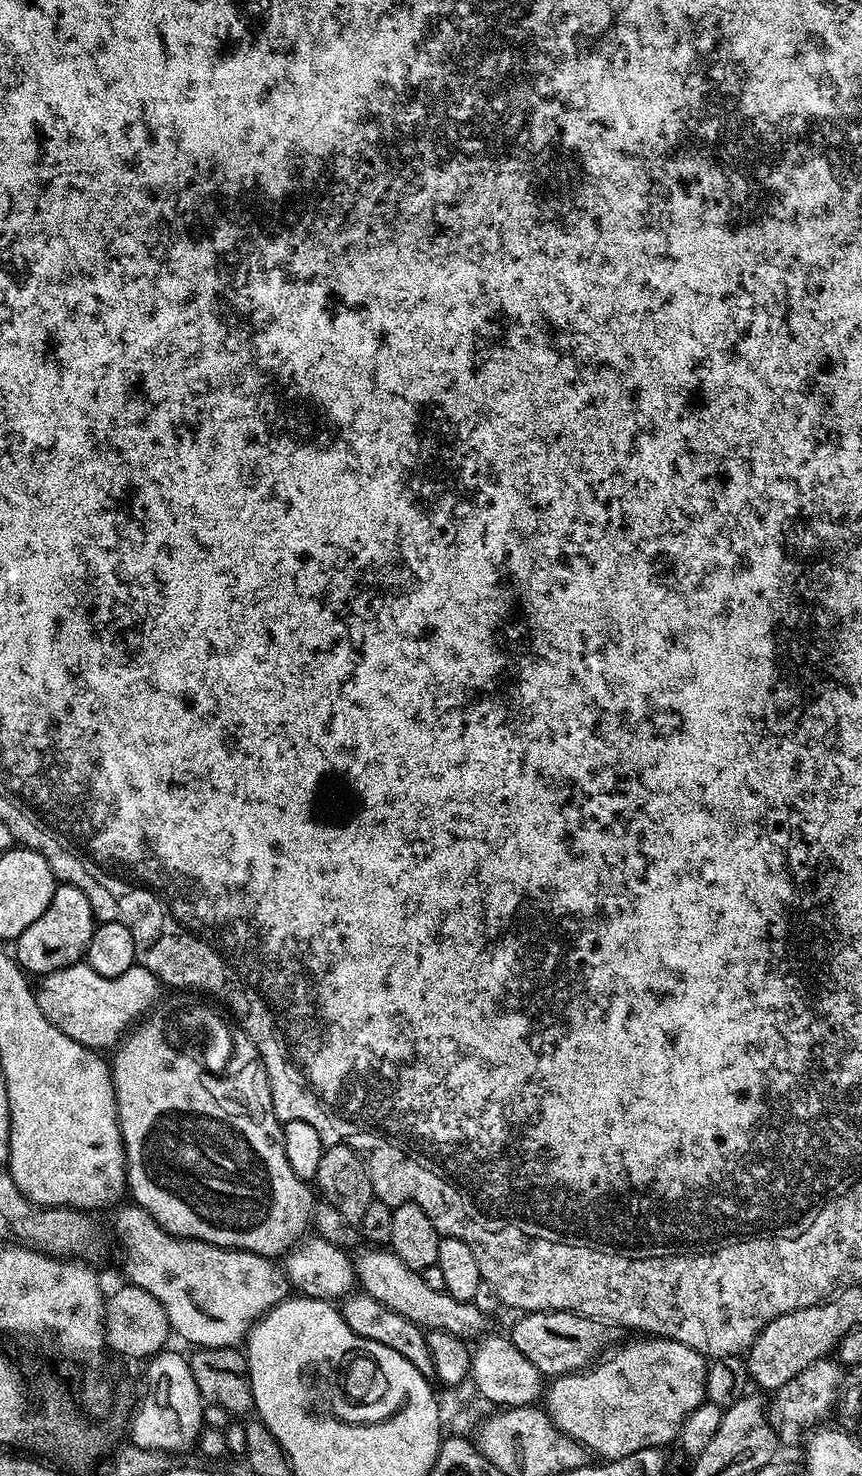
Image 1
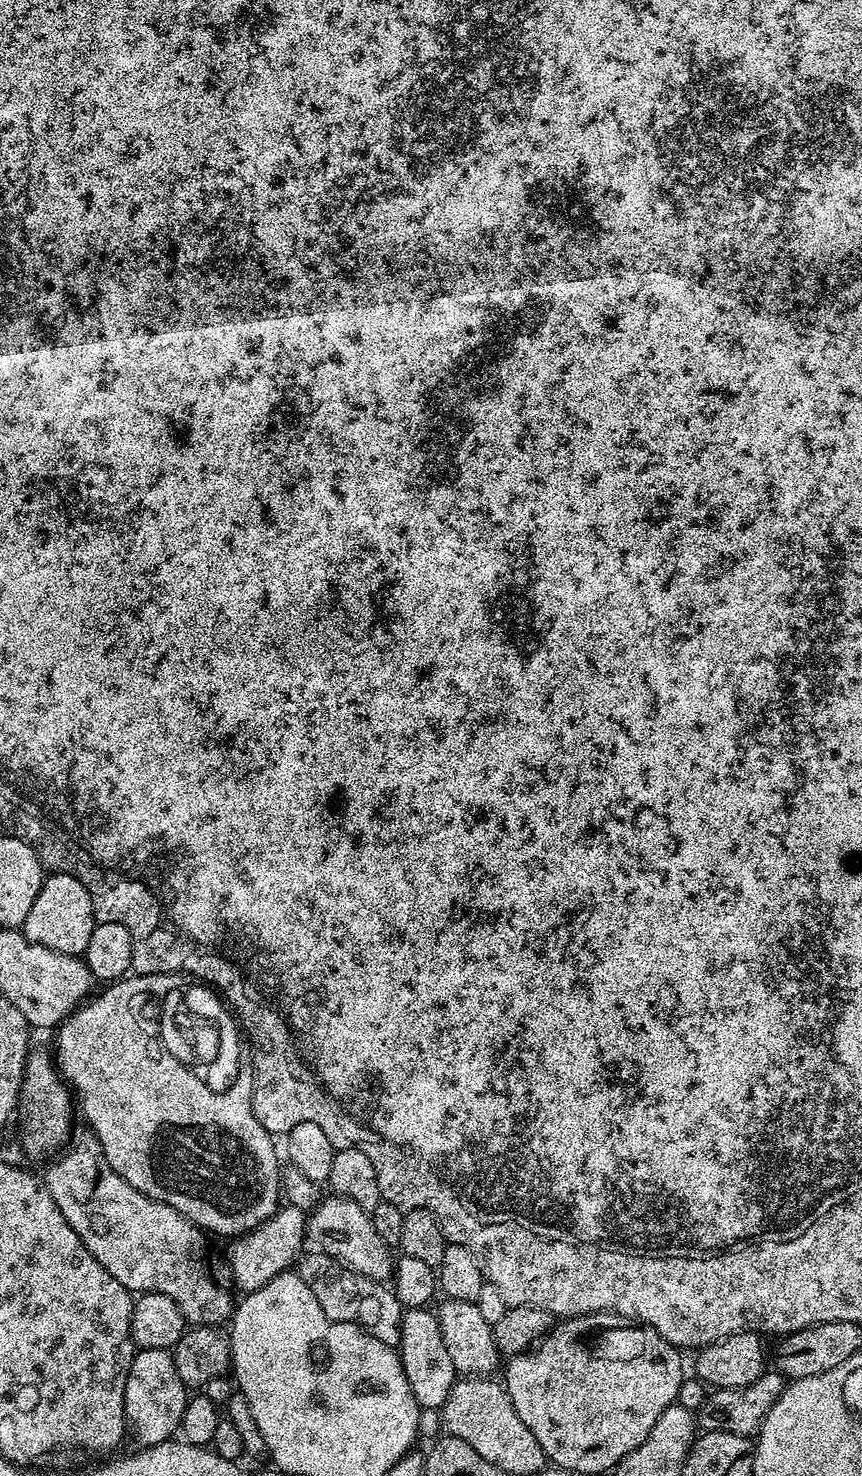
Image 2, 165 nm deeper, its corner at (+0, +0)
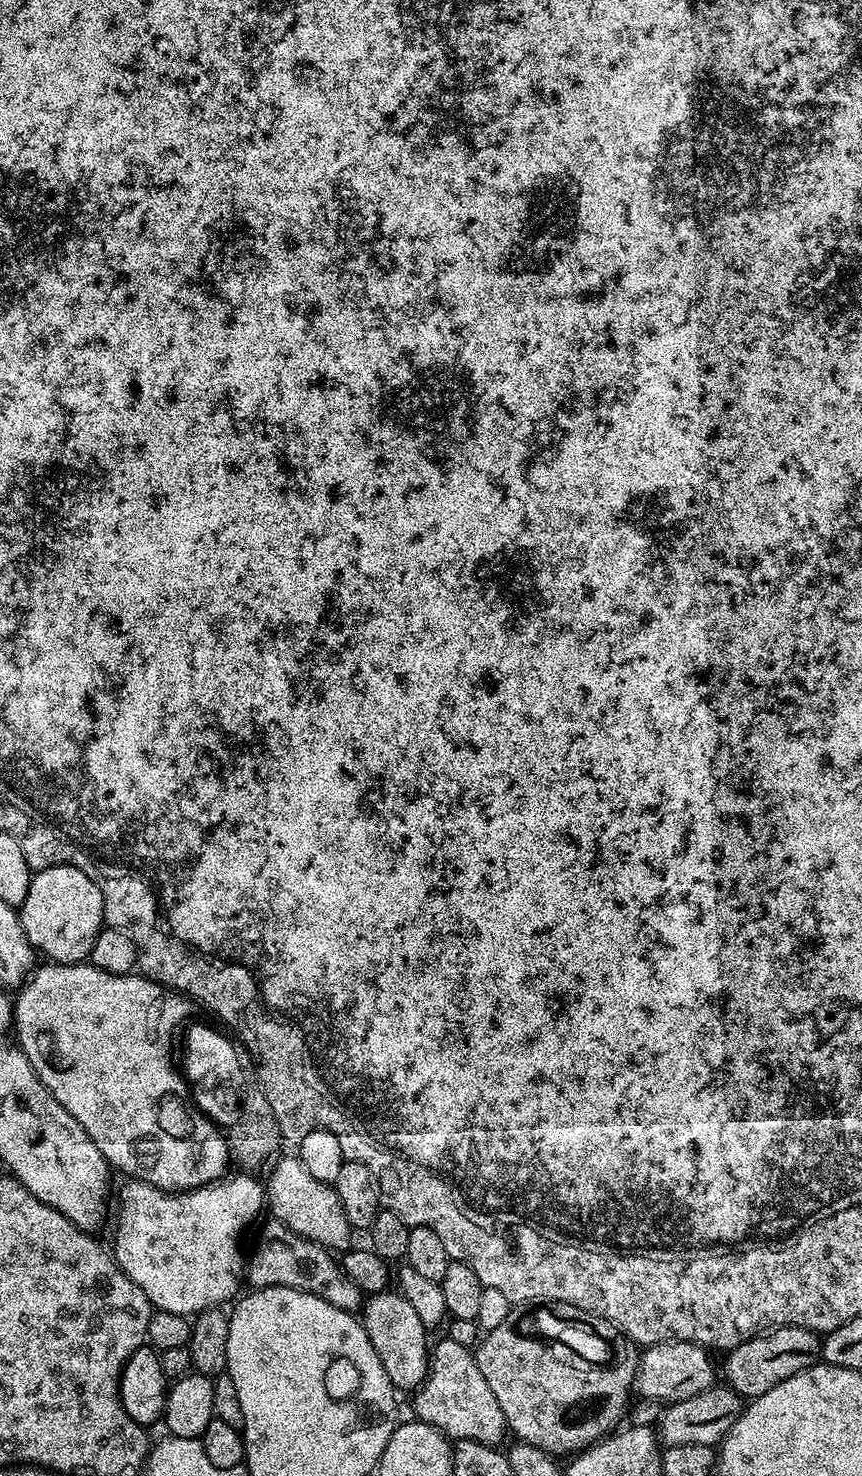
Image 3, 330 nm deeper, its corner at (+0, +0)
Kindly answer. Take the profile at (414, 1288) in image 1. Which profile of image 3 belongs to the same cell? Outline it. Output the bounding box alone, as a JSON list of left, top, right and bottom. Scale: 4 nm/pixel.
[266,1155,354,1249]

